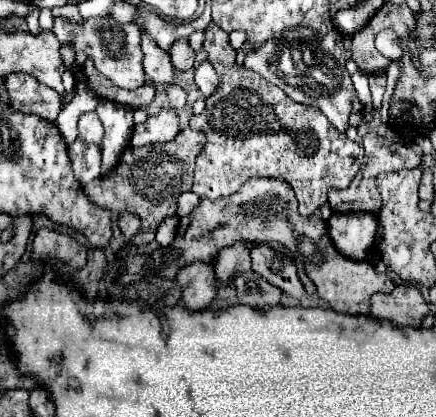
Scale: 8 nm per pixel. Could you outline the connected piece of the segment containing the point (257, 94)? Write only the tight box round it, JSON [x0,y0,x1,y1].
[191,22,363,216]

